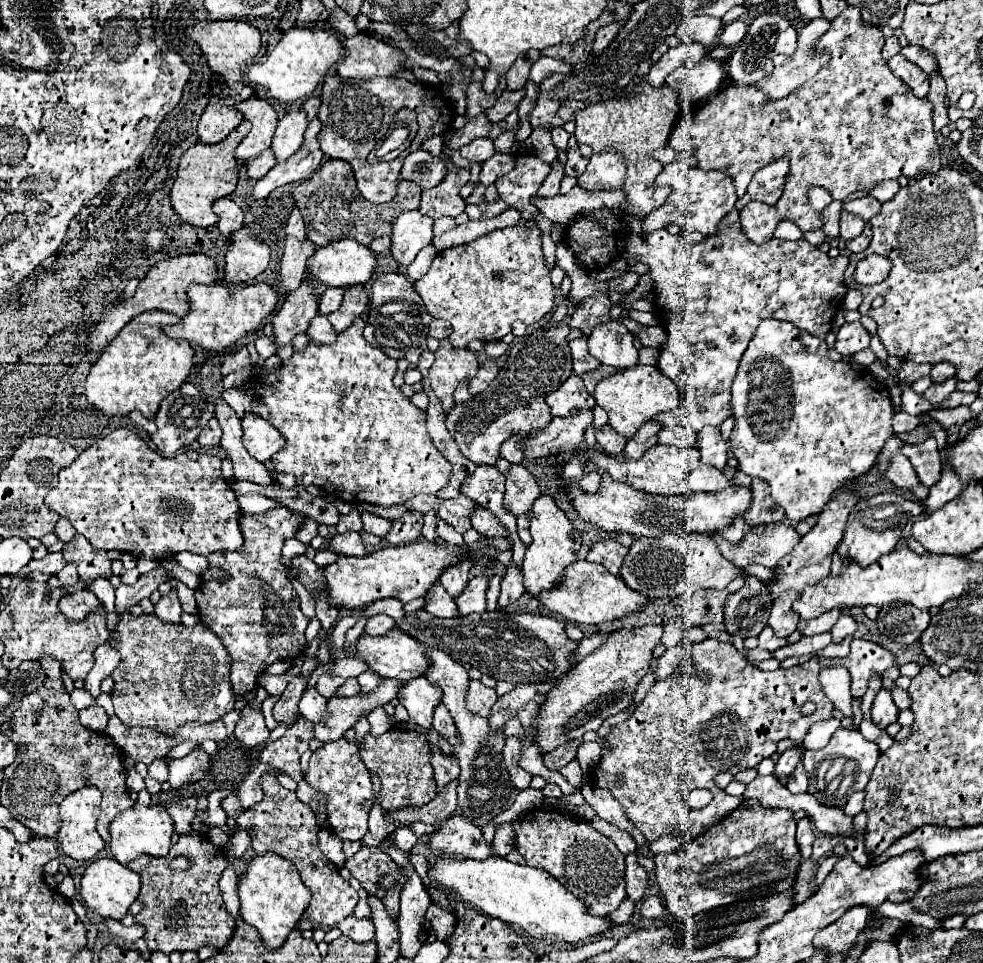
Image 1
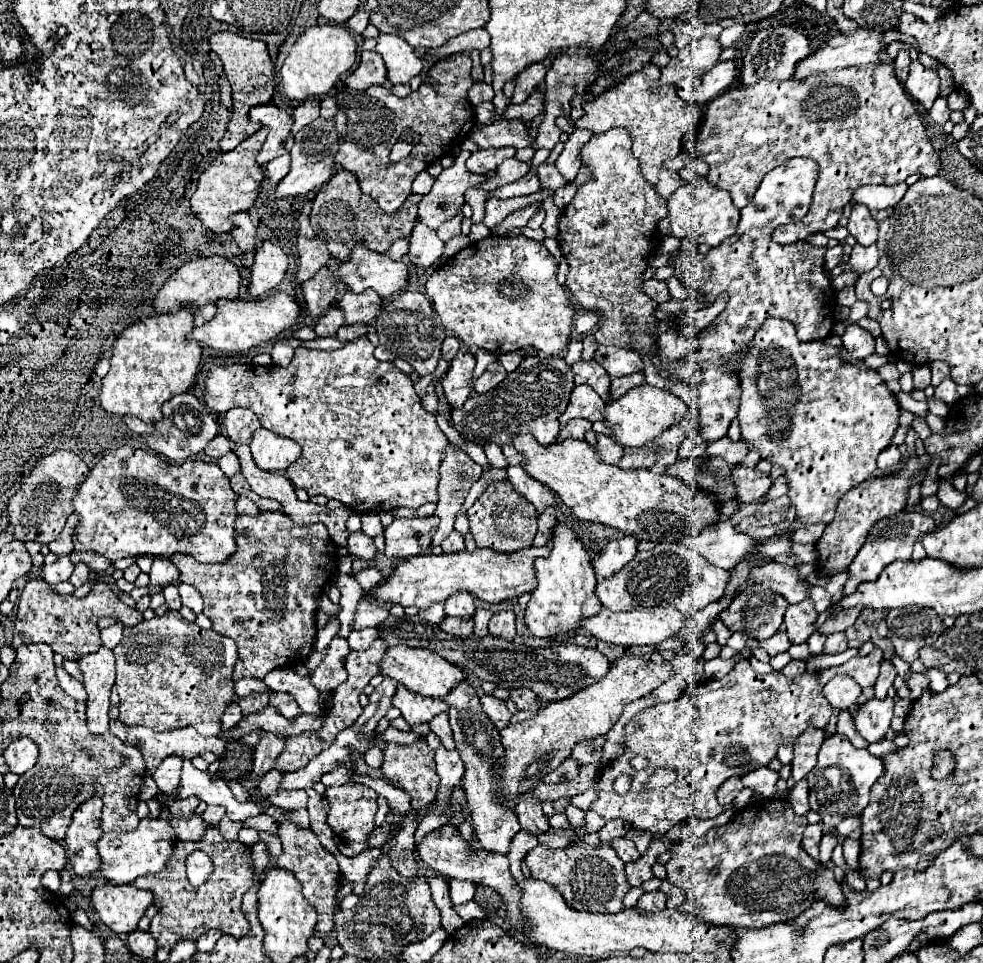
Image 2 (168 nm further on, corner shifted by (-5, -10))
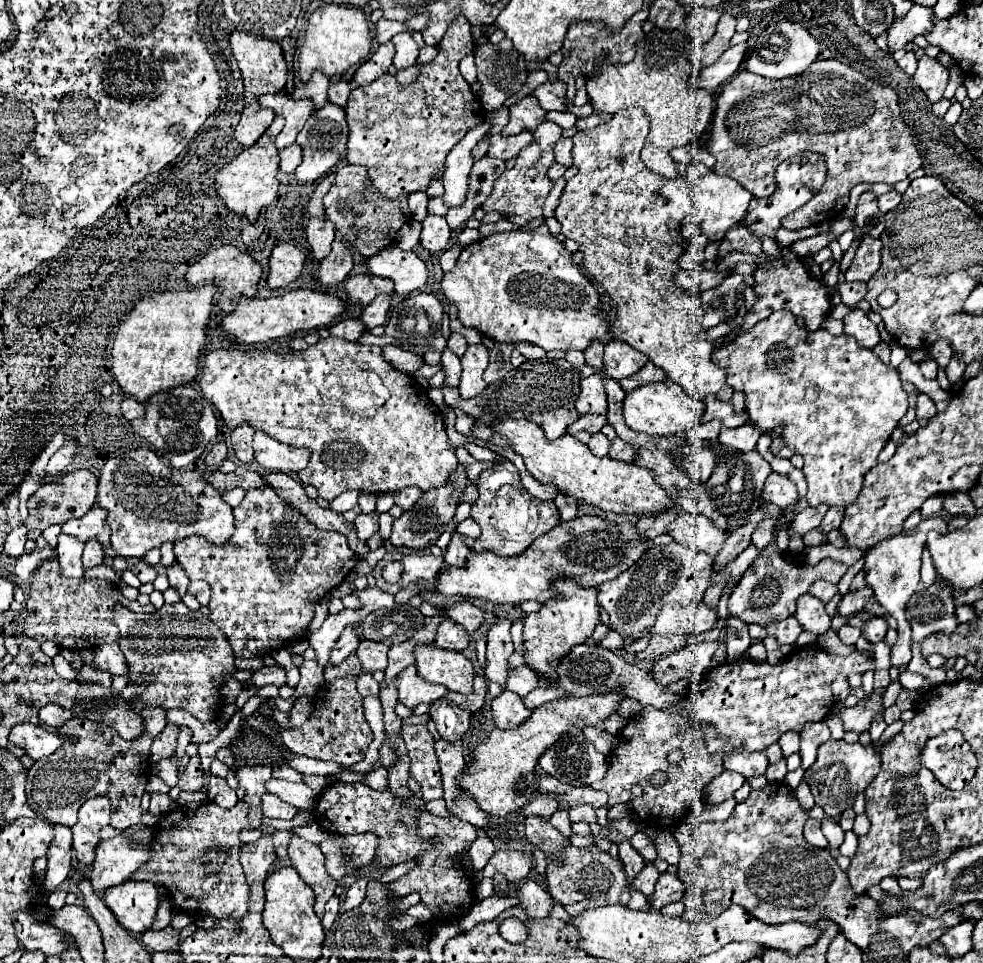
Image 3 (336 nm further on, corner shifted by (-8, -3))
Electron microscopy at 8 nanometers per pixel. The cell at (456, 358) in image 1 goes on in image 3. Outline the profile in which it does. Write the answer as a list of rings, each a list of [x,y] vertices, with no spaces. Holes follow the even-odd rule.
[[[484,344],[468,346],[462,360],[462,378],[460,378],[460,396],[462,398],[474,398],[486,388],[486,382],[482,378],[486,366],[488,366],[488,350]]]

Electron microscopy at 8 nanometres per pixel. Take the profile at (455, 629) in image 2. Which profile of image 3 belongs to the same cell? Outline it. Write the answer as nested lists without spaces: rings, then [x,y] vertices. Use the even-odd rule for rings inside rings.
[[[446,618],[436,634],[434,646],[436,648],[444,648],[444,650],[464,650],[468,646],[470,638],[464,632],[464,628],[460,628],[460,624],[454,624],[450,618]]]

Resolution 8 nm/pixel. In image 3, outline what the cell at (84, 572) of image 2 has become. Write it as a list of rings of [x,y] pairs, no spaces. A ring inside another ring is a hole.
[[[88,540],[86,542],[86,548],[84,548],[84,556],[82,556],[82,562],[86,568],[92,568],[92,566],[98,566],[102,564],[104,560],[104,548],[98,540]]]

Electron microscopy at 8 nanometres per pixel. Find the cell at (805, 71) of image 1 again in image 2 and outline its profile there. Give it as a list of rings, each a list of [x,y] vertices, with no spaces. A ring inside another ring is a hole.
[[[857,29],[855,33],[837,33],[827,39],[821,49],[805,57],[803,63],[797,63],[797,75],[793,75],[793,79],[807,79],[809,75],[831,69],[877,63],[879,51],[887,47],[881,41],[881,35],[883,33],[879,31],[867,29]]]

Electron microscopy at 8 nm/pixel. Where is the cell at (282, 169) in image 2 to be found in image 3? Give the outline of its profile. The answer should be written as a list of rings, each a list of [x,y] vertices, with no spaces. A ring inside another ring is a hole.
[[[292,144],[280,152],[280,170],[282,172],[294,172],[298,164],[302,162],[302,148],[298,144]]]

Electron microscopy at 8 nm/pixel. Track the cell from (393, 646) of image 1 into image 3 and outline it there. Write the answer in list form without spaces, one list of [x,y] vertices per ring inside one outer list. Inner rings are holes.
[[[416,646],[418,674],[434,684],[442,684],[452,692],[470,694],[474,666],[462,652],[440,650],[434,646]]]

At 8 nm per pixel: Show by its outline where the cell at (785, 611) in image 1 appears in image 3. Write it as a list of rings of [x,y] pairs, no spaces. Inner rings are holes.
[[[812,594],[798,598],[798,610],[794,616],[804,630],[814,634],[824,634],[830,628],[830,616],[826,614],[824,602]]]

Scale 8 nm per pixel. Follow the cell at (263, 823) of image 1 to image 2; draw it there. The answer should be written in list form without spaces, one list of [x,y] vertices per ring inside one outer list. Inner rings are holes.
[[[285,819],[285,823],[279,823],[277,827],[277,835],[283,843],[283,853],[277,857],[277,867],[281,869],[289,869],[297,881],[303,887],[303,897],[317,909],[317,931],[321,933],[329,933],[335,929],[335,913],[337,913],[337,891],[339,891],[339,865],[337,859],[319,843],[319,837],[311,831],[311,829],[303,829],[297,827],[295,823],[289,823],[289,819]]]

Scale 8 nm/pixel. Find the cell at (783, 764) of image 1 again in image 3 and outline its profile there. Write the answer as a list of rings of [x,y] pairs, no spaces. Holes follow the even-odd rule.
[[[808,722],[800,732],[800,756],[802,768],[808,770],[816,760],[816,750],[822,742],[830,738],[830,730],[824,722]]]

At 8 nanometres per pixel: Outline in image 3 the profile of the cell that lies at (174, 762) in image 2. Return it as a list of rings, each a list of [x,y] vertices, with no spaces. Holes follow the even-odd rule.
[[[180,726],[180,734],[178,734],[178,748],[176,748],[176,754],[174,758],[180,758],[184,756],[184,748],[190,744],[190,738],[192,738],[192,732],[188,726]]]

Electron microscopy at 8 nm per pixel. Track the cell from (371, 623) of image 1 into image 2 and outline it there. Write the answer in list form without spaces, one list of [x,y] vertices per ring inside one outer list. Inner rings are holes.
[[[367,627],[367,629],[361,629],[361,631],[351,631],[351,635],[347,637],[347,643],[355,651],[365,651],[367,647],[371,647],[371,643],[375,639],[379,639],[379,629]]]

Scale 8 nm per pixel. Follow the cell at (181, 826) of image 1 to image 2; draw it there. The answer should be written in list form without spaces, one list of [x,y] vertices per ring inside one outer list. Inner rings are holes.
[[[189,797],[189,799],[185,799],[185,801],[175,801],[171,807],[169,807],[169,813],[173,815],[173,817],[189,817],[189,815],[193,815],[193,811],[197,809],[197,805],[199,805],[199,799],[197,797]]]

